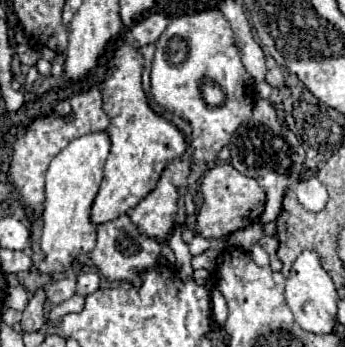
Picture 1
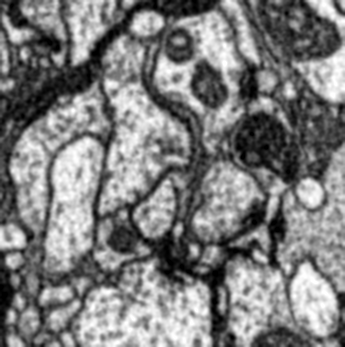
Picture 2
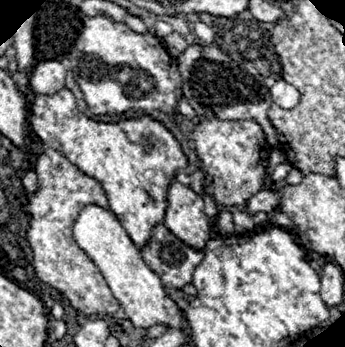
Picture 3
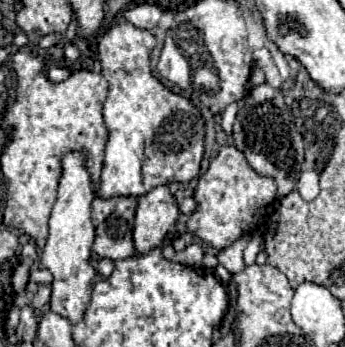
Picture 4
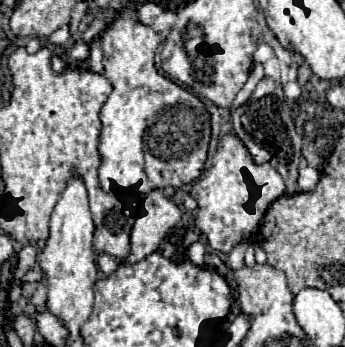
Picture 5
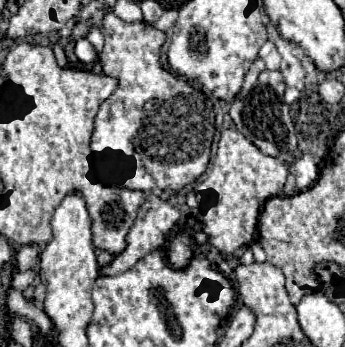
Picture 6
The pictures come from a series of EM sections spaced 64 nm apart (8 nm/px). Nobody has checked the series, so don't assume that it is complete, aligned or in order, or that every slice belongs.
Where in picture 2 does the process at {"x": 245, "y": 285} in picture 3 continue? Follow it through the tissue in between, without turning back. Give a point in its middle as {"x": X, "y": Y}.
{"x": 158, "y": 321}

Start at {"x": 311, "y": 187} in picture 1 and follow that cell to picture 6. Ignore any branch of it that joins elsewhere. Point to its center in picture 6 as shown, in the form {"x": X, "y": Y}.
{"x": 307, "y": 173}

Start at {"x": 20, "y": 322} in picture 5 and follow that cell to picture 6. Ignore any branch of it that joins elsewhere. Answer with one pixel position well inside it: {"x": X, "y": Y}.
{"x": 21, "y": 329}

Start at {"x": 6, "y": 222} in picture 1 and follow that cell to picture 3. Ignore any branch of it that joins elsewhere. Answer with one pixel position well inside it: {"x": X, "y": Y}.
{"x": 91, "y": 340}

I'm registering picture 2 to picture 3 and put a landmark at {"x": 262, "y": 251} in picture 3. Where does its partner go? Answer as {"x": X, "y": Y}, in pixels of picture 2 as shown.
{"x": 188, "y": 291}

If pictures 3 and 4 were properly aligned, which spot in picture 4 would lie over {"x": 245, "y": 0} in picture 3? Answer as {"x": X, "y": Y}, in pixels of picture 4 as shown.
{"x": 342, "y": 93}

